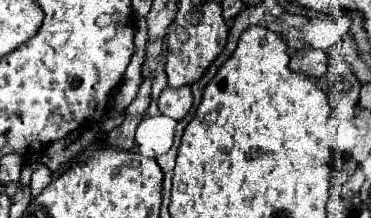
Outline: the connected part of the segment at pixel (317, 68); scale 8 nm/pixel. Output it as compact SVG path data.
M303 48L293 52L291 56L291 70L295 72L305 72L313 78L321 78L329 70L329 52L325 50L315 50L315 48Z

